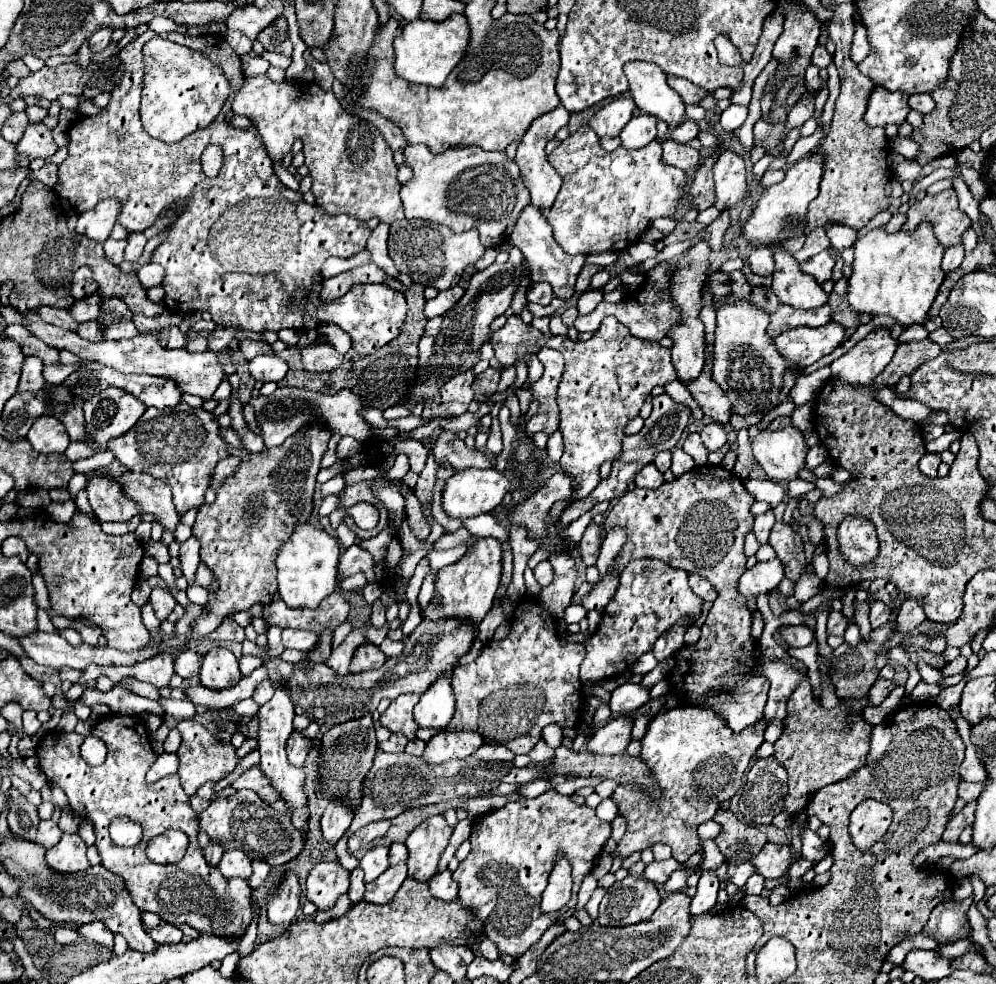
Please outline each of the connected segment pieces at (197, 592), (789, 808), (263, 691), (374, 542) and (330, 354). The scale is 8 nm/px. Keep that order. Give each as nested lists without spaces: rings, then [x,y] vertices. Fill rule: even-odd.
[[[188,586],[186,594],[188,594],[188,598],[190,598],[194,604],[200,604],[200,606],[204,606],[206,600],[208,600],[206,588],[200,588],[200,586]]]
[[[802,680],[800,686],[788,698],[788,718],[782,736],[774,744],[774,758],[782,762],[788,772],[788,794],[784,800],[784,812],[796,816],[796,802],[806,804],[814,792],[820,788],[840,782],[854,774],[858,768],[866,764],[866,756],[870,750],[870,732],[872,724],[868,724],[862,714],[856,714],[840,702],[836,708],[826,710],[816,704],[812,698],[812,686],[808,680]]]
[[[264,680],[264,682],[258,684],[258,688],[254,690],[252,700],[254,700],[258,706],[262,706],[262,704],[266,704],[266,702],[272,698],[272,694],[274,694],[274,686],[270,684],[270,680]]]
[[[390,524],[386,530],[383,530],[378,534],[378,536],[375,536],[374,538],[371,538],[370,540],[362,541],[359,546],[362,549],[367,550],[371,553],[374,559],[374,563],[377,564],[379,561],[381,561],[384,556],[387,553],[387,548],[389,544],[391,543],[393,536],[391,533]]]
[[[310,344],[300,350],[302,352],[302,364],[304,370],[310,372],[328,372],[332,368],[338,368],[342,364],[342,356],[336,354],[332,346],[326,344]]]

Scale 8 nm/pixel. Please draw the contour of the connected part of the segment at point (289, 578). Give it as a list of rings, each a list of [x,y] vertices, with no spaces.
[[[310,522],[296,524],[292,536],[286,544],[280,546],[276,554],[276,570],[278,570],[278,594],[290,608],[316,608],[322,598],[338,588],[336,564],[340,556],[340,546],[334,536],[326,530],[312,526]]]

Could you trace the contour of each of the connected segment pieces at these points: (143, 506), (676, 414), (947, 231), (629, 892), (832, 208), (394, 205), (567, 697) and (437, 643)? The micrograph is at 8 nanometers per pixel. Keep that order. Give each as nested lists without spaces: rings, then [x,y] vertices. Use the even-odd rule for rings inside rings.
[[[98,470],[86,472],[88,480],[92,480],[94,476],[112,478],[118,484],[122,484],[122,492],[126,492],[126,496],[130,496],[130,500],[134,500],[138,504],[140,514],[144,514],[144,512],[154,514],[166,530],[174,532],[180,518],[178,518],[174,502],[172,502],[170,486],[166,486],[162,480],[152,478],[150,474],[144,474],[144,472],[124,472],[120,476],[112,476],[106,472],[98,474]]]
[[[662,394],[662,396],[654,396],[652,398],[652,404],[654,404],[654,410],[652,414],[648,416],[644,428],[634,434],[634,436],[626,436],[626,440],[622,442],[622,456],[618,456],[618,460],[612,462],[612,470],[610,470],[610,476],[606,480],[602,480],[598,484],[598,488],[594,488],[594,492],[590,492],[590,496],[586,496],[586,500],[576,500],[574,504],[570,504],[570,508],[566,508],[560,516],[562,520],[562,528],[568,528],[570,522],[574,522],[576,518],[580,518],[584,512],[592,510],[592,506],[596,502],[604,502],[604,500],[614,500],[618,498],[620,494],[626,492],[626,486],[630,482],[634,482],[636,474],[652,462],[652,456],[656,452],[662,452],[662,450],[672,450],[676,448],[678,440],[682,438],[682,432],[686,430],[688,422],[690,422],[690,410],[682,404],[676,404],[668,394]]]
[[[944,190],[934,196],[926,194],[922,200],[914,202],[908,210],[908,222],[902,230],[914,230],[924,220],[934,226],[934,234],[944,248],[960,244],[962,232],[970,228],[970,218],[966,218],[966,214],[958,208],[954,190]]]
[[[628,874],[624,880],[614,882],[600,902],[598,924],[602,926],[628,926],[648,920],[660,906],[662,898],[654,882]]]
[[[854,2],[838,4],[834,10],[834,18],[826,22],[828,38],[836,44],[834,64],[840,74],[840,96],[836,100],[836,114],[830,124],[830,132],[818,148],[824,156],[824,176],[820,182],[820,194],[810,202],[806,214],[806,234],[814,228],[826,228],[830,224],[846,224],[850,228],[860,230],[878,212],[890,206],[890,200],[884,194],[884,186],[890,180],[890,168],[886,162],[888,138],[884,128],[870,128],[862,120],[874,84],[850,60],[854,12]]]
[[[266,74],[262,76],[252,76],[244,80],[244,88],[238,90],[232,102],[234,114],[248,116],[254,126],[258,128],[268,154],[272,160],[284,158],[284,154],[292,148],[294,138],[300,138],[304,142],[304,156],[306,156],[306,166],[310,168],[310,176],[314,180],[312,184],[312,194],[316,198],[318,208],[328,214],[328,216],[338,216],[338,214],[348,214],[354,216],[356,220],[370,220],[378,218],[380,222],[392,224],[394,220],[404,218],[402,202],[400,202],[400,188],[402,184],[398,182],[398,166],[392,158],[390,146],[384,142],[382,132],[374,124],[370,124],[364,118],[358,118],[354,114],[348,114],[342,106],[340,100],[334,96],[334,92],[324,92],[316,82],[272,82]]]
[[[530,600],[532,606],[528,608],[528,614],[526,618],[516,618],[516,612],[514,612],[514,620],[512,620],[512,628],[510,628],[510,634],[502,640],[502,642],[486,642],[482,654],[472,662],[472,664],[466,664],[466,666],[458,666],[452,674],[452,688],[454,688],[454,696],[456,696],[456,712],[448,724],[448,730],[456,730],[456,732],[462,732],[462,730],[472,730],[472,732],[478,732],[480,736],[484,736],[484,742],[488,744],[502,744],[506,748],[510,748],[514,754],[528,754],[534,744],[540,740],[540,732],[544,726],[548,724],[558,724],[562,728],[576,728],[578,722],[582,720],[582,706],[584,706],[584,694],[580,692],[582,690],[582,684],[580,684],[580,676],[578,676],[578,668],[584,660],[584,644],[578,644],[578,642],[566,642],[560,638],[558,634],[558,626],[556,626],[556,620],[554,616],[550,616],[550,612],[546,612],[538,602]]]
[[[422,620],[404,642],[404,650],[398,656],[388,658],[386,664],[378,670],[358,672],[358,674],[340,676],[332,668],[326,668],[326,664],[306,664],[304,668],[296,668],[294,664],[284,662],[280,658],[270,658],[264,662],[264,666],[274,686],[286,684],[296,714],[308,716],[312,722],[318,722],[326,730],[332,726],[332,702],[342,704],[346,716],[342,722],[348,722],[364,716],[366,712],[374,712],[382,698],[394,700],[398,694],[404,692],[414,692],[414,694],[426,692],[426,688],[434,684],[434,680],[438,680],[440,674],[452,672],[458,666],[458,658],[472,648],[476,634],[478,628],[470,628],[470,624],[458,624],[458,620],[438,620],[438,622]],[[284,668],[292,668],[286,680],[284,680]]]

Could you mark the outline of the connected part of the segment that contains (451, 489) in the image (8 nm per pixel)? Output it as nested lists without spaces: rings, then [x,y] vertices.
[[[468,468],[456,472],[450,480],[446,480],[446,488],[442,492],[442,508],[452,518],[464,520],[464,518],[478,516],[482,512],[492,512],[508,492],[510,492],[510,480],[496,468],[488,468],[488,470]]]

